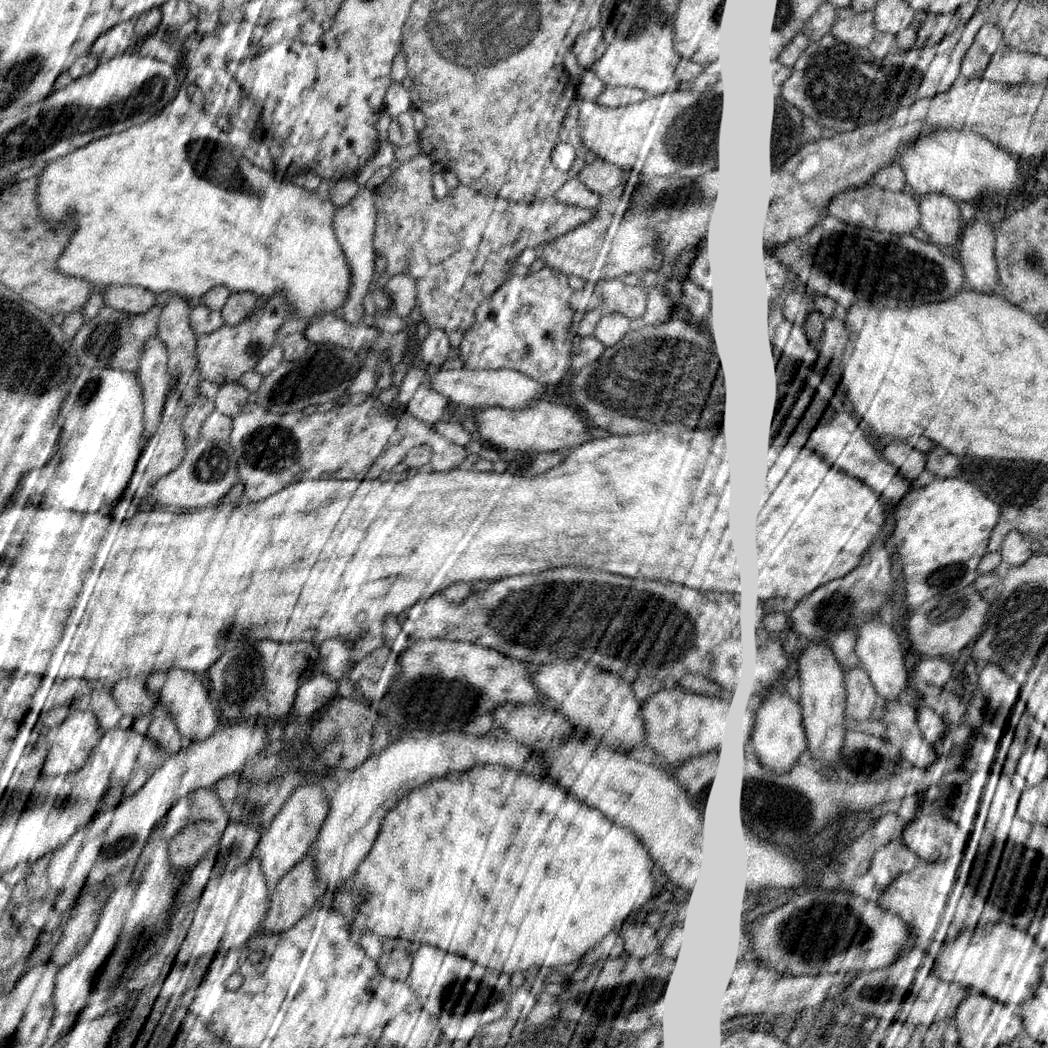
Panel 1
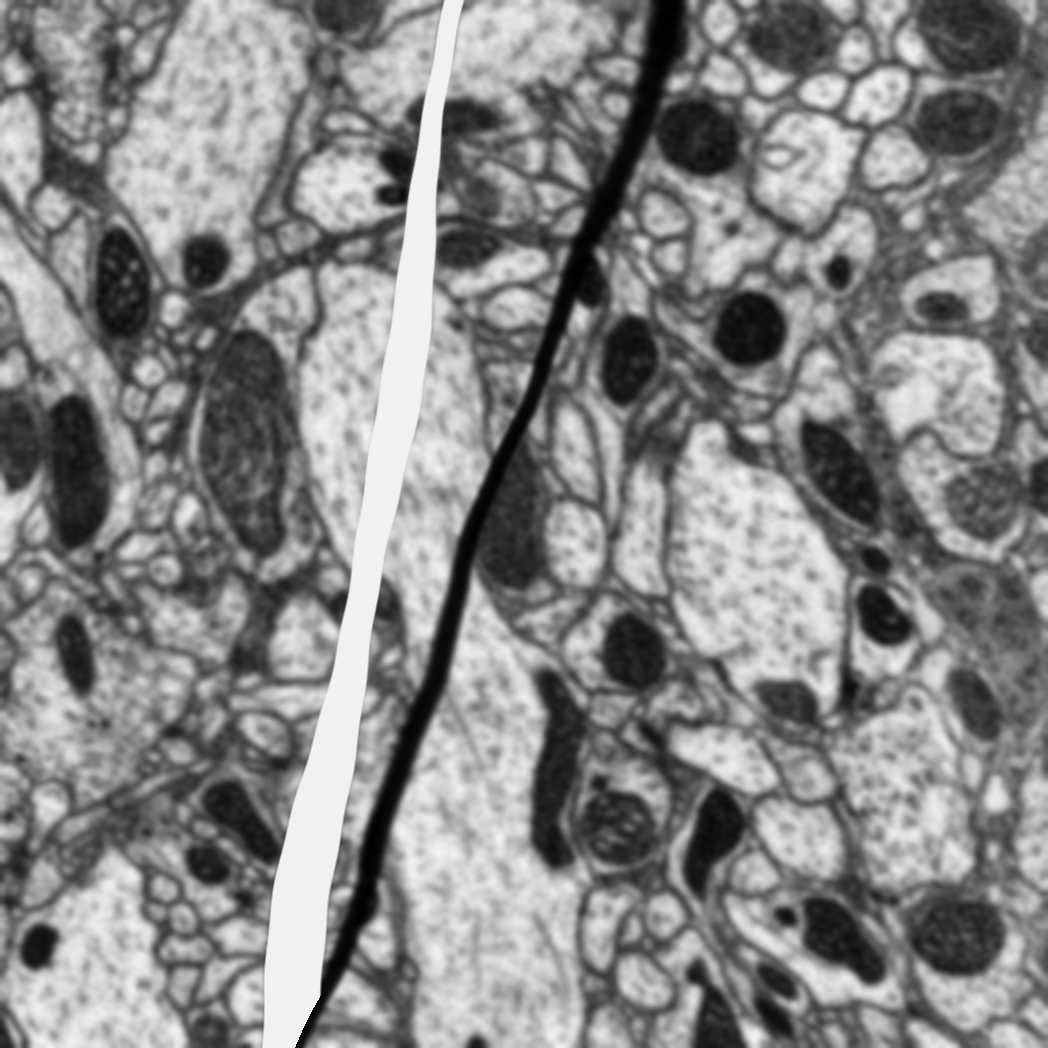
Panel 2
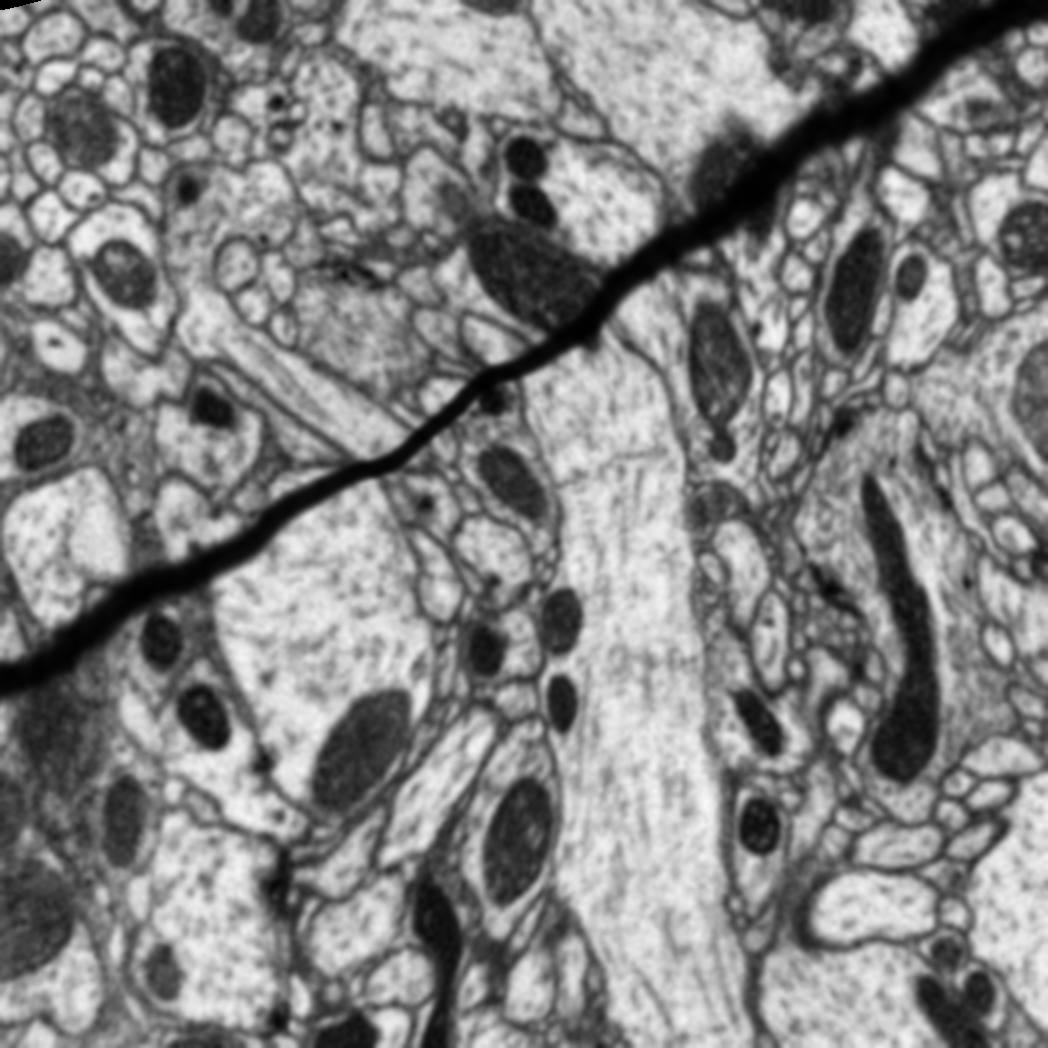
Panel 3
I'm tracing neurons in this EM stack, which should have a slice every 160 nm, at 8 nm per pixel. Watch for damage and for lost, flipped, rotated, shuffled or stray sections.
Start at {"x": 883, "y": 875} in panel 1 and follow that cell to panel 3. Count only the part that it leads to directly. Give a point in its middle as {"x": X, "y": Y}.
{"x": 253, "y": 306}

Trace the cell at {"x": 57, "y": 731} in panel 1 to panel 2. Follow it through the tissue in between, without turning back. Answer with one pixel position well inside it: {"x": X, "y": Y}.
{"x": 640, "y": 981}

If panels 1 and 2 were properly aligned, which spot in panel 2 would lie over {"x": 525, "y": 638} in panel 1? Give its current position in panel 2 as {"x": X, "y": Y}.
{"x": 543, "y": 580}

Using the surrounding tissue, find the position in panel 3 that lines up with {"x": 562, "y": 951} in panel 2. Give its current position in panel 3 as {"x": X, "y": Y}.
{"x": 598, "y": 931}

